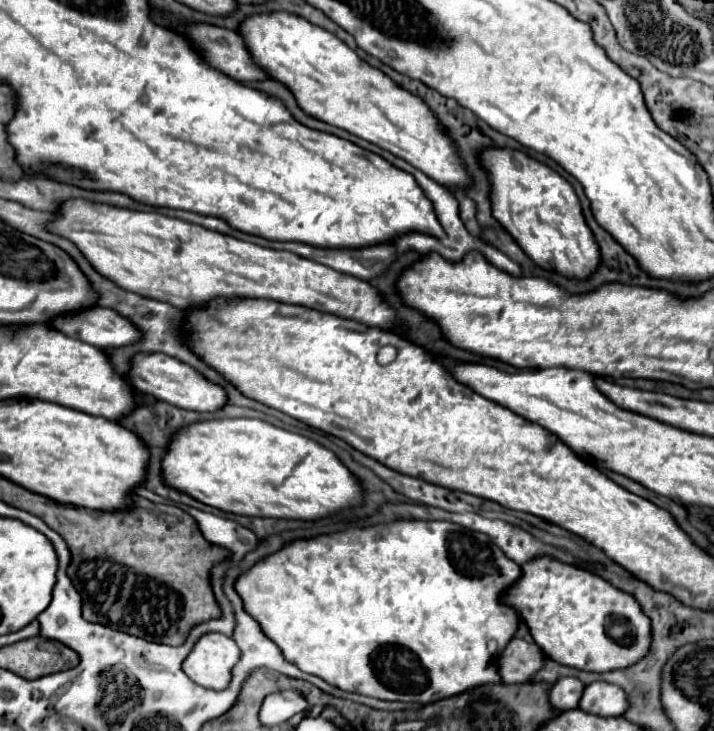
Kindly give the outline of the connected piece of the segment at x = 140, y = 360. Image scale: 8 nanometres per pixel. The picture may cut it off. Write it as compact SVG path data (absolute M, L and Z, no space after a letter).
M153 353L147 357L135 357L133 369L131 369L131 385L135 385L135 391L149 393L149 395L157 397L159 401L167 401L175 407L199 411L199 413L215 413L229 403L229 395L227 395L223 385L209 381L191 365L181 363L181 361L167 357L163 353Z

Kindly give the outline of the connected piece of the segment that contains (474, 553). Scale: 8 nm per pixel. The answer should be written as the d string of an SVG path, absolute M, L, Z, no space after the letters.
M395 521L389 525L375 525L367 529L347 529L331 535L319 535L309 541L293 541L285 545L281 551L253 565L247 573L243 573L237 579L237 593L241 595L247 613L251 613L263 627L263 633L269 635L269 639L273 639L283 651L283 657L295 663L301 671L317 675L327 683L341 687L343 691L353 691L383 701L429 705L465 693L467 689L475 689L489 683L501 683L497 659L501 657L507 643L515 637L519 627L519 613L513 607L503 605L503 595L519 579L521 579L521 567L515 561L511 561L483 533L467 531L449 521Z

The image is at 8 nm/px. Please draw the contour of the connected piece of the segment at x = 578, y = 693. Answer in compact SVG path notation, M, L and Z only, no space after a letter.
M563 677L559 679L549 693L549 701L557 711L571 711L579 709L579 701L583 697L585 685L575 677Z

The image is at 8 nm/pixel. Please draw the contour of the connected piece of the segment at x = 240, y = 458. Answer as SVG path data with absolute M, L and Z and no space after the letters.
M211 419L181 429L169 443L169 451L163 459L163 473L171 487L235 515L315 521L363 505L363 481L353 475L331 449L261 419Z

